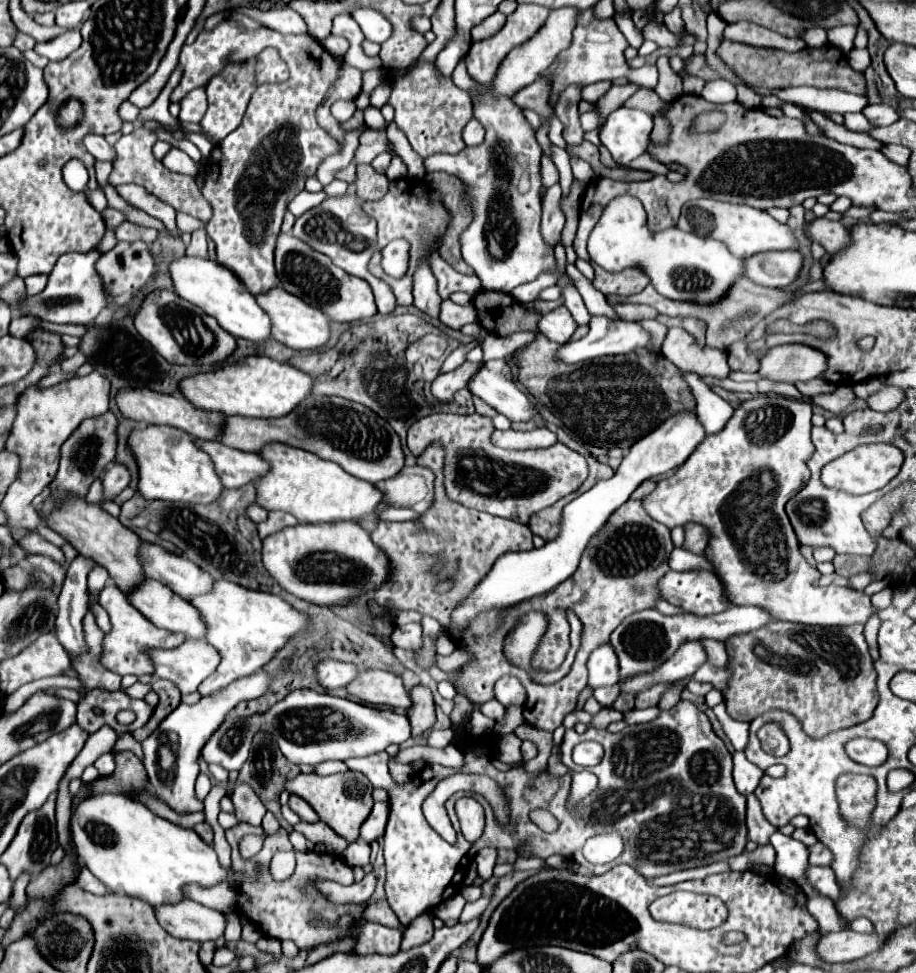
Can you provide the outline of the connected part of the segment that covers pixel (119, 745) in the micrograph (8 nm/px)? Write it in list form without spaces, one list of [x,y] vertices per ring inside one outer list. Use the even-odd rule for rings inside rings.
[[[129,732],[119,734],[119,738],[114,746],[113,752],[131,751],[141,760],[143,759],[142,747]]]

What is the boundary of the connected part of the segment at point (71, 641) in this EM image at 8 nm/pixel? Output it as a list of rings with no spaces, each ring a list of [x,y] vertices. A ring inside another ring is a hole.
[[[81,555],[69,565],[69,573],[65,577],[63,589],[59,593],[59,615],[57,615],[57,639],[65,647],[65,651],[73,657],[81,657],[87,651],[85,635],[83,635],[83,617],[87,613],[89,603],[89,587],[87,587],[87,571],[95,563]]]

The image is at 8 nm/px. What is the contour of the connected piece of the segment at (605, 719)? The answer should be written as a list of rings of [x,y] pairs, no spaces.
[[[607,707],[605,709],[601,709],[595,717],[593,717],[593,727],[597,727],[597,729],[607,729],[607,725],[609,723],[613,723],[613,721],[619,721],[619,719],[623,719],[623,715],[619,713],[619,711],[609,711]]]

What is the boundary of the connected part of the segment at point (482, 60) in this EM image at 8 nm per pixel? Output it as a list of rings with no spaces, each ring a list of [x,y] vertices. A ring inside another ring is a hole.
[[[519,5],[507,17],[507,23],[505,23],[505,27],[499,33],[491,35],[487,39],[481,39],[481,41],[473,41],[471,43],[471,49],[469,49],[471,53],[467,53],[467,57],[465,57],[467,71],[469,71],[471,79],[475,79],[477,83],[491,83],[497,77],[497,71],[499,71],[503,59],[507,57],[507,53],[511,49],[523,45],[525,41],[529,41],[545,25],[549,13],[551,13],[551,9],[547,9],[547,7],[539,7],[539,5]]]

